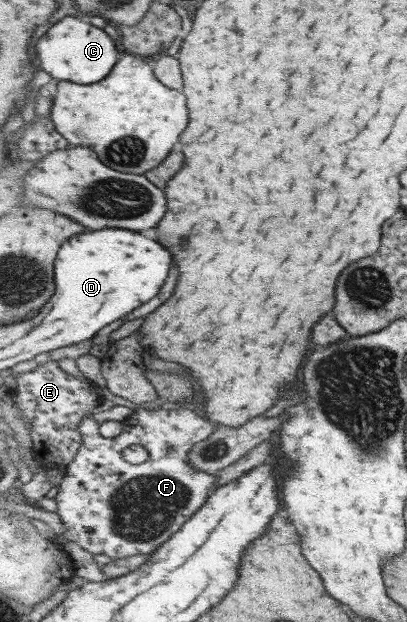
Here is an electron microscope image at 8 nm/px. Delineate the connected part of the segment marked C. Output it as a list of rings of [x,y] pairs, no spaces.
[[[65,17],[57,25],[49,29],[45,37],[39,39],[37,55],[41,59],[41,67],[55,79],[61,81],[73,81],[91,85],[97,81],[103,81],[123,55],[120,41],[115,41],[99,27],[81,21],[82,17]]]

